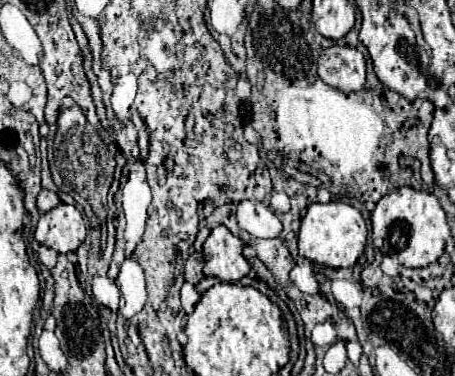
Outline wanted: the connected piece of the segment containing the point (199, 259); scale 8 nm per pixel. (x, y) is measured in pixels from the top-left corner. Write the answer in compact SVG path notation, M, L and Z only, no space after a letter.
M193 252L185 262L185 280L191 282L191 284L197 284L203 278L203 266L205 266L203 254Z

